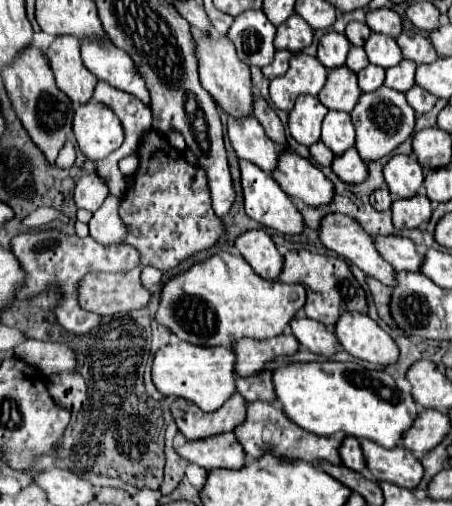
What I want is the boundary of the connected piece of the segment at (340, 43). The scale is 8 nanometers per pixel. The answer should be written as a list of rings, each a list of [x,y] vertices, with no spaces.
[[[328,32],[320,38],[318,44],[318,60],[326,66],[326,68],[336,68],[346,64],[346,56],[350,50],[350,42],[344,34],[338,32]]]

